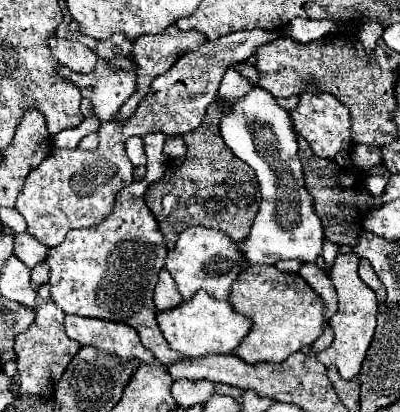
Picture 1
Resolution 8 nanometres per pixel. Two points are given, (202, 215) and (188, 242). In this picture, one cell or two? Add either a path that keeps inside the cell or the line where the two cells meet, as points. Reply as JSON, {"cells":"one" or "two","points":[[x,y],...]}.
{"cells":"two","points":[[168,250],[175,248],[179,235],[185,229],[190,229],[194,226],[224,231],[235,243],[240,244]]}

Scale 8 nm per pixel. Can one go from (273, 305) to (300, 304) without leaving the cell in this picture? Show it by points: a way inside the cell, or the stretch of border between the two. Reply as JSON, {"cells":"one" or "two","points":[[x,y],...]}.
{"cells":"one","points":[[287,311]]}

